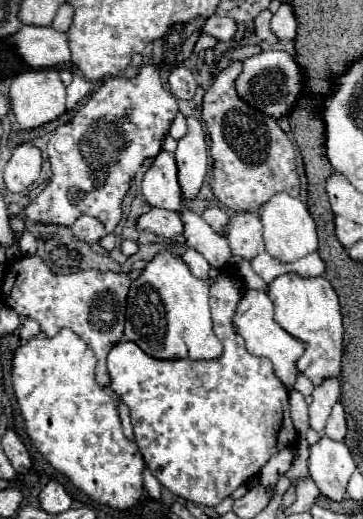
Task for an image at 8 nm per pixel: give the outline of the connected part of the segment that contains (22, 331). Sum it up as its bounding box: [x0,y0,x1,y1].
[18,319,40,341]

